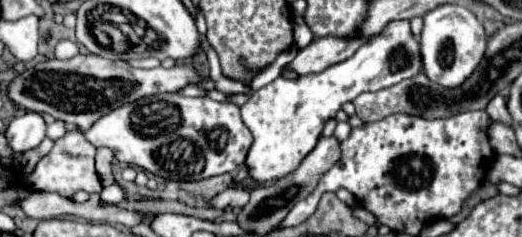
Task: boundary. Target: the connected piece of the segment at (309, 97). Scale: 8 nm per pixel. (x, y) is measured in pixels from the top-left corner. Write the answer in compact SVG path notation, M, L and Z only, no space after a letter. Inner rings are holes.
M408 21L390 23L384 33L364 43L350 59L328 67L316 75L298 79L278 77L258 89L242 107L242 121L254 135L254 143L246 157L248 177L258 183L272 183L292 173L300 161L316 147L324 125L336 117L346 101L354 101L364 91L380 91L420 73L418 39L410 33Z

